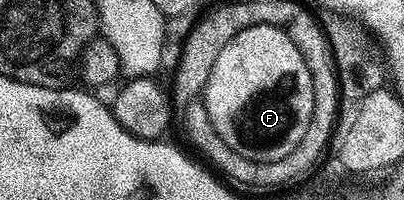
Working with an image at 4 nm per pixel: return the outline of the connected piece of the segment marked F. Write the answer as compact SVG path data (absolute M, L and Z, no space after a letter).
M260 24L244 28L221 49L212 65L211 75L208 76L204 101L208 120L212 120L212 128L220 132L220 140L224 140L228 148L257 162L280 160L288 156L288 152L292 152L300 140L304 140L304 132L308 132L314 111L312 76L308 72L308 64L304 64L304 56L300 56L300 48L292 44L285 29Z

